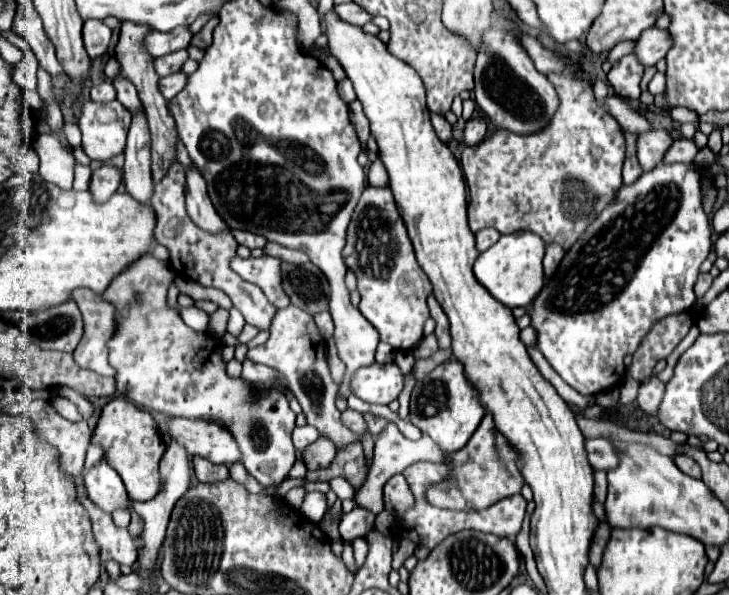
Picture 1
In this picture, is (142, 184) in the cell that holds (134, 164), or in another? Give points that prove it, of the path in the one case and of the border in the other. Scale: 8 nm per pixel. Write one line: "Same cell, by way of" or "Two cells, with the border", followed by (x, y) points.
Same cell, by way of (137, 175)

